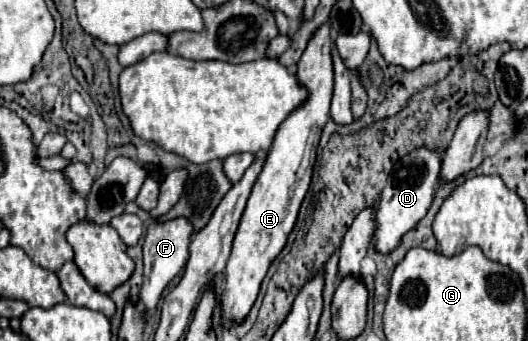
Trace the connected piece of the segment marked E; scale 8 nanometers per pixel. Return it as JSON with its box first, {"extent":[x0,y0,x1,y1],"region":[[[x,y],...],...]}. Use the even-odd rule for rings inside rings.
{"extent":[221,25,333,323],"region":[[[321,25],[313,39],[309,41],[297,71],[297,83],[309,91],[307,99],[291,111],[291,115],[279,125],[273,145],[267,153],[263,171],[259,173],[251,197],[247,201],[245,213],[241,217],[233,251],[225,269],[225,293],[221,297],[223,305],[223,321],[237,323],[247,317],[253,307],[259,285],[269,269],[269,263],[283,249],[293,225],[297,221],[297,213],[301,201],[311,183],[311,171],[317,157],[317,145],[321,137],[321,129],[329,119],[329,105],[333,95],[333,63],[331,63],[331,37],[329,25]]]}

